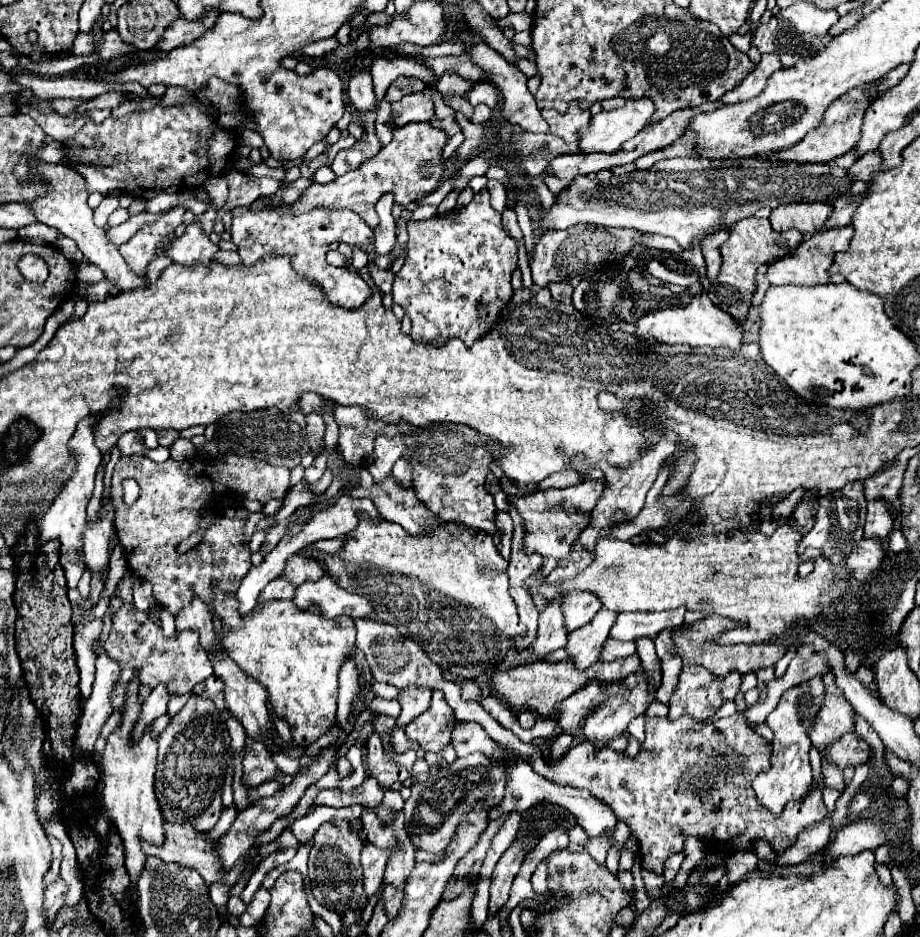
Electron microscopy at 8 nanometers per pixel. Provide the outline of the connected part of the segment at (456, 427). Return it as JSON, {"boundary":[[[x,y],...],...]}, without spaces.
{"boundary":[[[434,422],[404,436],[386,438],[380,434],[374,438],[374,452],[366,460],[366,468],[376,482],[382,482],[392,474],[392,466],[401,456],[412,460],[414,490],[418,500],[422,500],[444,522],[462,522],[470,528],[484,530],[496,538],[496,544],[500,544],[494,498],[486,490],[486,474],[490,472],[494,454],[476,430],[462,424]]]}

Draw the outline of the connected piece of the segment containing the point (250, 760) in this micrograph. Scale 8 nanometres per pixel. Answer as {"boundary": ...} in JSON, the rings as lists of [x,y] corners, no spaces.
{"boundary":[[[246,736],[246,756],[244,756],[244,776],[242,782],[248,786],[258,786],[266,780],[276,780],[280,784],[290,784],[293,776],[284,774],[276,768],[266,750],[264,742]]]}

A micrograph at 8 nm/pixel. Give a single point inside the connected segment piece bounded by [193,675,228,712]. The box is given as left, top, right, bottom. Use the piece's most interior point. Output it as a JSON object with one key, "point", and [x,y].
{"point":[212,688]}

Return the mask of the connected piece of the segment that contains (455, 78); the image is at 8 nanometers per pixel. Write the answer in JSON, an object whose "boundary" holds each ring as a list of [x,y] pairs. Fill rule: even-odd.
{"boundary":[[[448,72],[448,74],[440,76],[440,80],[438,80],[432,88],[438,90],[440,94],[450,94],[450,96],[452,96],[452,94],[460,94],[460,96],[466,96],[468,90],[472,88],[472,82],[460,78],[458,74]]]}

